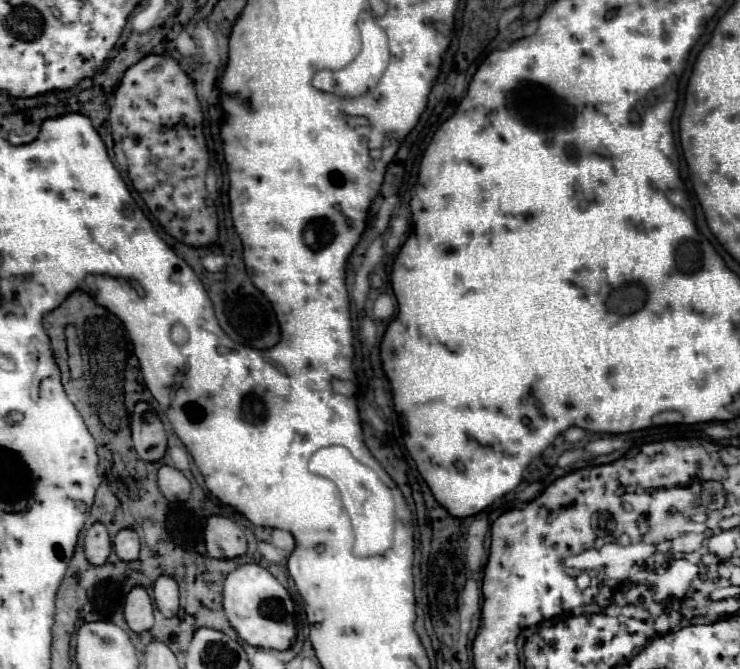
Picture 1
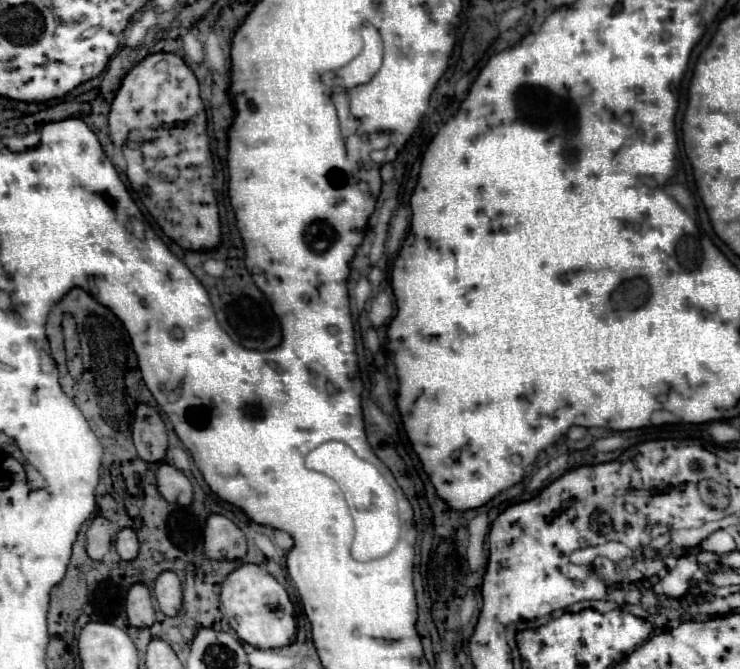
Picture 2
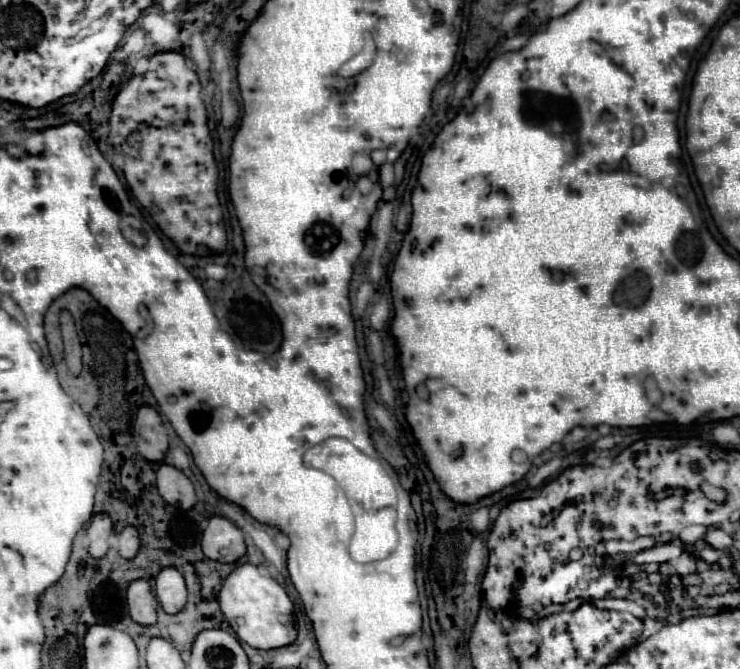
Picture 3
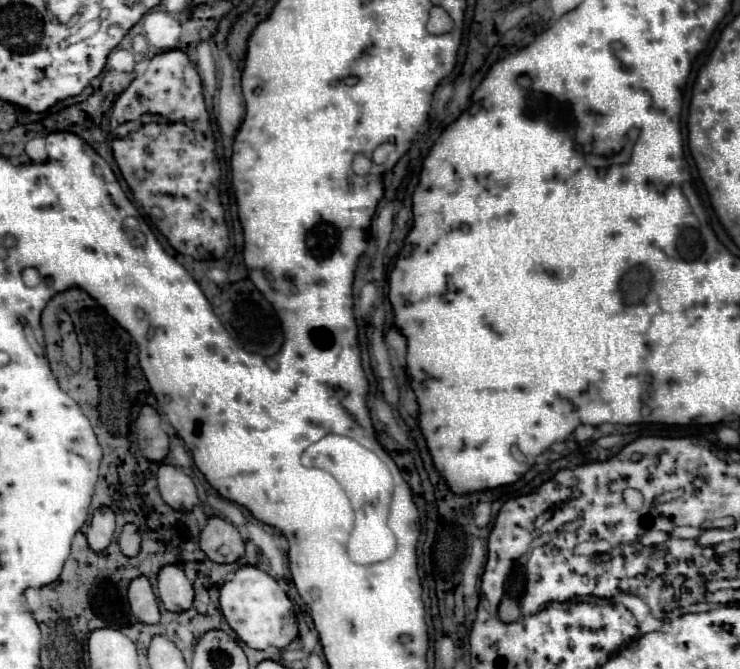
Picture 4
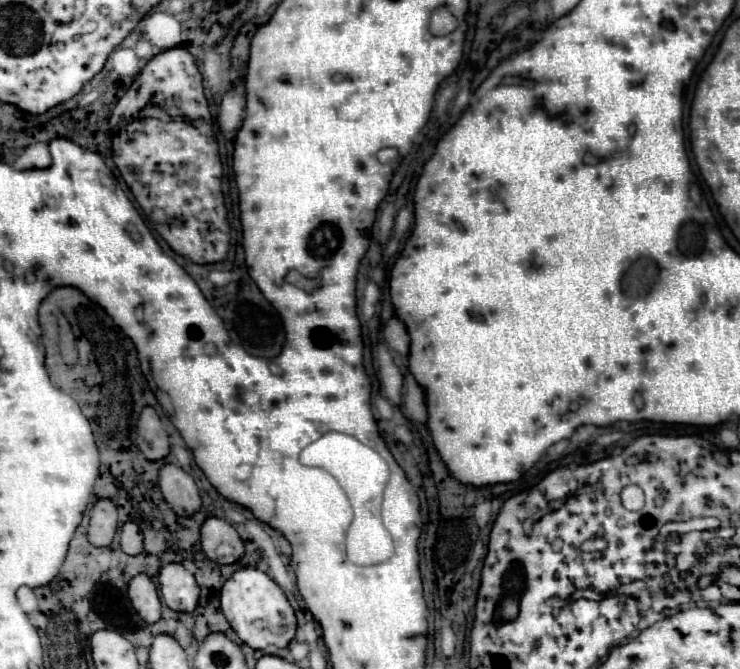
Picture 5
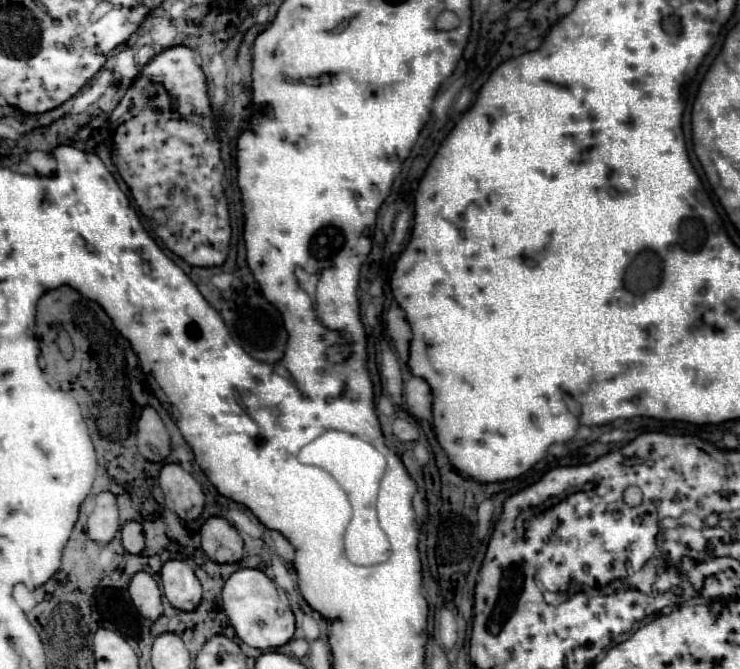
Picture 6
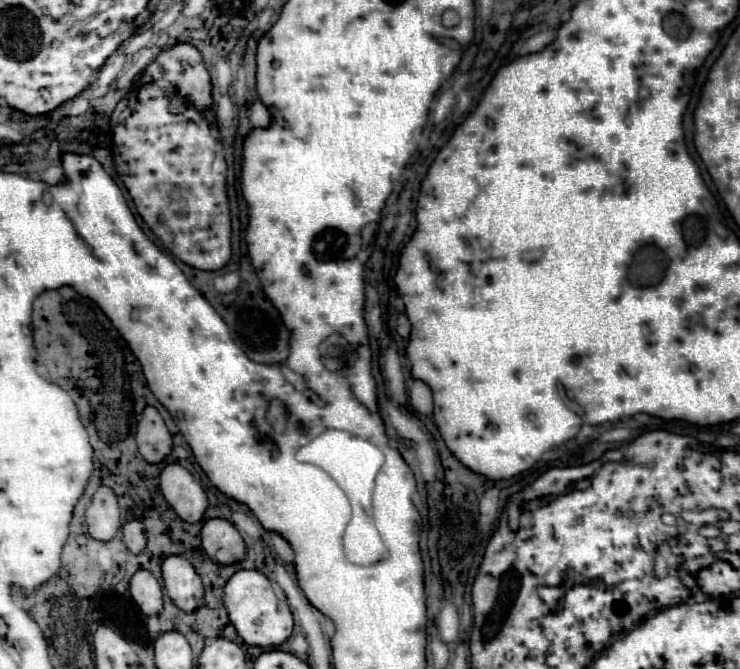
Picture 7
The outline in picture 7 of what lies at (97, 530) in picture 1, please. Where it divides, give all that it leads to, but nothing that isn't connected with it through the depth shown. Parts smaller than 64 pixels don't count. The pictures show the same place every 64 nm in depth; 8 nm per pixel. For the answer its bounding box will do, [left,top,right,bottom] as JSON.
[86,486,120,540]

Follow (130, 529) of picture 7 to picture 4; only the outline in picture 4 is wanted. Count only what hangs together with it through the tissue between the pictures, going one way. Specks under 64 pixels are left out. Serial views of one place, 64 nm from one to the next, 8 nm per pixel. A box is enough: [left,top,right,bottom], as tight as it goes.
[118,524,140,556]

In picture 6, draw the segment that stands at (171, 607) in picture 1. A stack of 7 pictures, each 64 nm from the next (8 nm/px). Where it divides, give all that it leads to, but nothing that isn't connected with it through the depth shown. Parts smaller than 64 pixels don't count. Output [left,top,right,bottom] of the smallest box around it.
[160,560,202,610]

